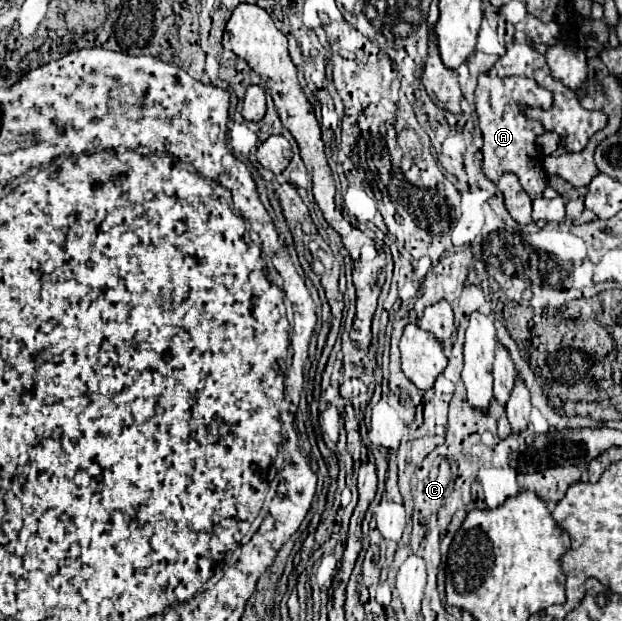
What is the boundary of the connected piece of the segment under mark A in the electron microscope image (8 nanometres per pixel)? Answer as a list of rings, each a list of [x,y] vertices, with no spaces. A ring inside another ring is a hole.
[[[493,70],[479,76],[475,90],[475,106],[479,116],[479,128],[483,132],[483,172],[489,180],[497,182],[505,172],[513,172],[531,200],[541,198],[547,186],[547,172],[543,168],[543,154],[537,150],[537,136],[547,130],[541,128],[539,120],[525,114],[525,104],[529,108],[553,108],[553,94],[541,88],[533,78],[527,76],[507,76],[499,78]]]

